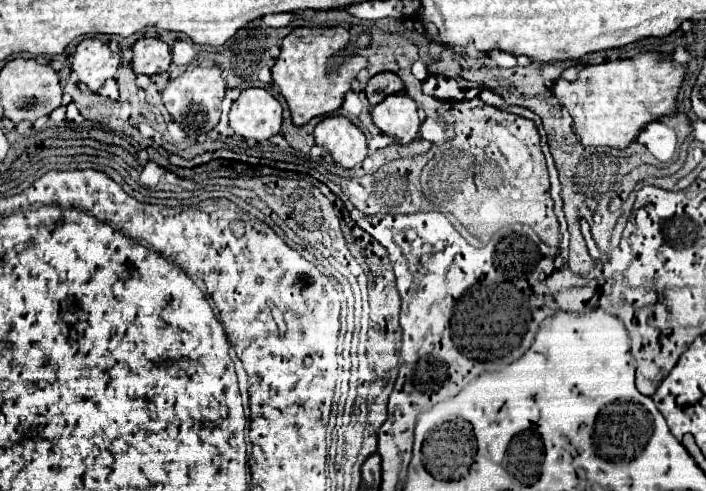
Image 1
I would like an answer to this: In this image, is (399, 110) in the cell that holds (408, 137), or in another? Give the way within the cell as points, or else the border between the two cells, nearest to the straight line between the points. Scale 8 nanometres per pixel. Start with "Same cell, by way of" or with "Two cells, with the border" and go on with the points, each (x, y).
Same cell, by way of (404, 124)

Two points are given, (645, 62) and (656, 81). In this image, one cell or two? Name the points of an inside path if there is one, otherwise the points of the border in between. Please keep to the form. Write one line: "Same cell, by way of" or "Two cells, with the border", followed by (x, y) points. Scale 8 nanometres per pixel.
Same cell, by way of (652, 72)

